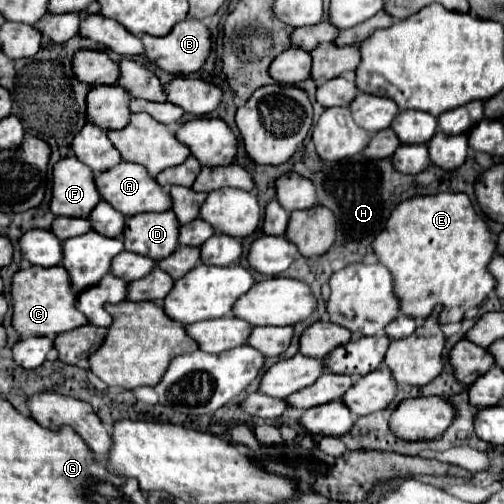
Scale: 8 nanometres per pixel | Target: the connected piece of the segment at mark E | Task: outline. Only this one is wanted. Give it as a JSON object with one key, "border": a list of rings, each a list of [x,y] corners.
{"border":[[[434,194],[434,196],[416,196],[404,200],[390,214],[386,228],[376,236],[372,244],[374,252],[380,256],[380,262],[392,272],[398,298],[402,300],[402,312],[414,316],[416,320],[424,320],[432,314],[436,304],[442,304],[444,310],[440,320],[460,322],[470,308],[478,308],[490,292],[496,288],[496,280],[492,278],[488,264],[496,254],[496,242],[492,238],[490,226],[484,218],[474,212],[474,206],[466,194]]]}

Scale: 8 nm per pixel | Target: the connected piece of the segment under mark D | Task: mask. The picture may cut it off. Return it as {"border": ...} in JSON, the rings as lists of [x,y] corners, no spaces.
{"border":[[[172,210],[130,216],[122,234],[124,248],[152,260],[164,260],[178,248],[178,226]]]}

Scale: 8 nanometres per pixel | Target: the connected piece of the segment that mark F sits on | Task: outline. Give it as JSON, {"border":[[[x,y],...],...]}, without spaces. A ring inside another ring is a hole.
{"border":[[[68,156],[64,160],[60,160],[54,166],[54,186],[52,186],[52,202],[50,202],[50,210],[54,216],[74,216],[74,218],[86,218],[90,214],[90,210],[94,210],[94,206],[102,200],[98,186],[94,184],[94,174],[90,168],[86,168],[86,164],[82,164],[76,156]]]}

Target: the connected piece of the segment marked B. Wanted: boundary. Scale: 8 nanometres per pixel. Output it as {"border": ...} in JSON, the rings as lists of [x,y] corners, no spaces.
{"border":[[[186,18],[182,22],[178,22],[170,34],[166,36],[150,36],[150,34],[144,34],[142,36],[142,42],[146,46],[146,56],[158,66],[162,68],[164,72],[170,72],[174,76],[188,76],[188,74],[194,74],[198,72],[204,62],[208,60],[210,56],[210,50],[212,50],[212,42],[210,42],[210,30],[200,22],[200,20],[194,20],[194,18]]]}

